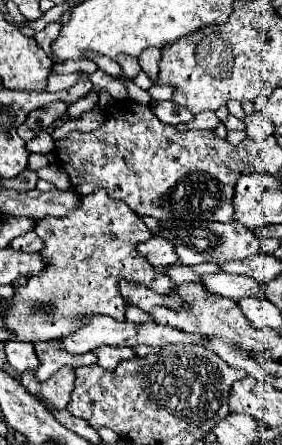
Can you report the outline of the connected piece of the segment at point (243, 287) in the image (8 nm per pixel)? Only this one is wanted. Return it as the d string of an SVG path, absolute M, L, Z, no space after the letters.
M216 273L216 275L204 275L202 283L208 287L208 291L228 297L234 301L240 301L242 297L262 297L262 287L256 279L244 277L244 275L230 275L230 273Z

